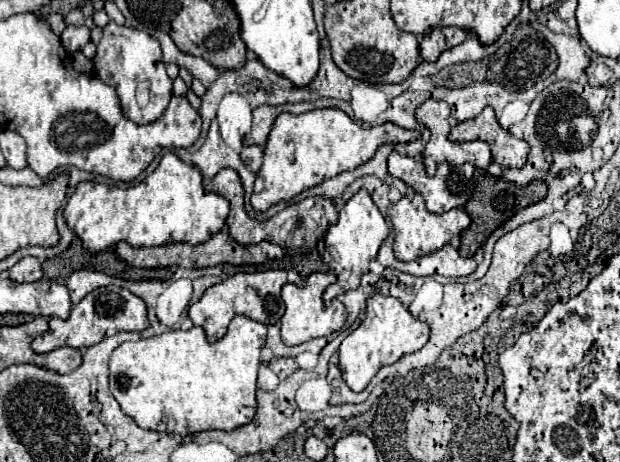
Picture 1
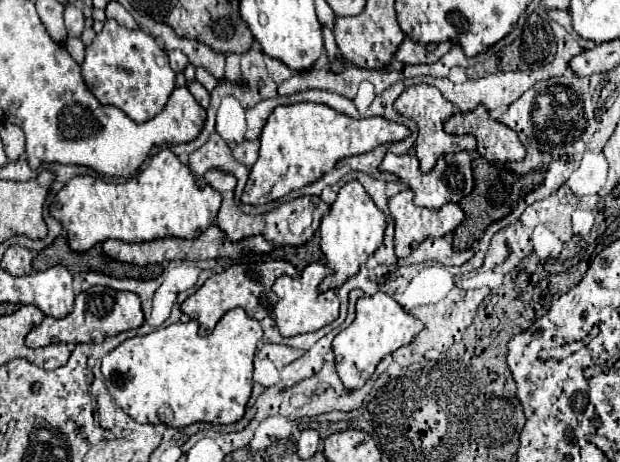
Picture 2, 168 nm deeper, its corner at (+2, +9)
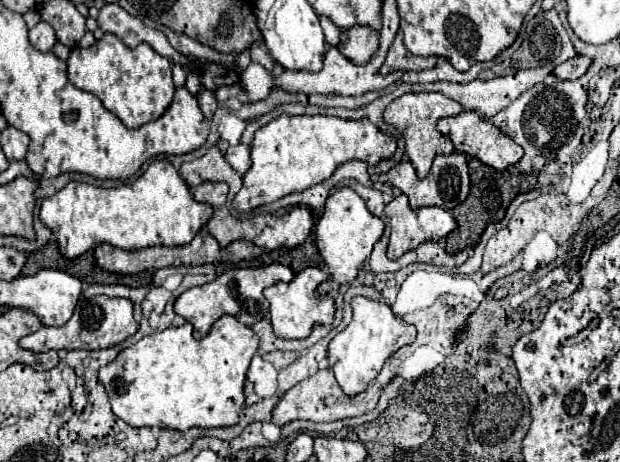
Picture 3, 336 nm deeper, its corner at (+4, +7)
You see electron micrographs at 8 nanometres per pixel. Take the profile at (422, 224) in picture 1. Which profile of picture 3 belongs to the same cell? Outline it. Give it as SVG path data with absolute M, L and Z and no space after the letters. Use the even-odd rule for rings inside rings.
M398 195L394 197L386 209L384 209L388 221L390 221L390 243L388 243L388 257L390 259L398 259L402 257L406 251L416 249L418 245L422 245L424 241L438 241L440 237L446 237L450 231L456 229L456 221L452 217L450 211L444 211L440 207L422 207L418 211L410 209L408 205L408 197L406 195Z

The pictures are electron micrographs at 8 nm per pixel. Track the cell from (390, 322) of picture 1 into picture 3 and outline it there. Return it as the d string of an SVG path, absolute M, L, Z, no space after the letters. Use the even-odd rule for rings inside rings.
M366 297L352 299L354 317L350 325L340 331L328 345L328 363L336 375L338 385L346 395L362 393L370 381L374 381L384 365L384 361L394 355L400 347L416 339L416 327L406 325L384 301L372 301Z

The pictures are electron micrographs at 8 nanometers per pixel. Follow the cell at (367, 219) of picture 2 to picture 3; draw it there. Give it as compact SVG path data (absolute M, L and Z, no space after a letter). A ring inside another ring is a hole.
M350 187L334 191L326 199L322 217L316 223L316 247L324 263L328 265L330 277L338 285L352 283L358 275L358 269L364 265L364 261L372 253L372 245L382 237L382 233L384 233L384 221L366 209L358 193L354 193Z

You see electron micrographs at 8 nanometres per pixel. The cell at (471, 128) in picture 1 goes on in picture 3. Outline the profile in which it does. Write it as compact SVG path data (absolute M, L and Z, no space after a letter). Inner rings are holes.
M464 111L452 117L444 117L438 121L438 131L446 137L450 137L450 141L454 143L456 151L478 157L484 165L494 167L496 171L506 169L508 165L514 165L522 159L524 151L520 145L516 145L508 135L504 135L498 127L494 127L490 121L484 121L482 117L478 117L476 111Z

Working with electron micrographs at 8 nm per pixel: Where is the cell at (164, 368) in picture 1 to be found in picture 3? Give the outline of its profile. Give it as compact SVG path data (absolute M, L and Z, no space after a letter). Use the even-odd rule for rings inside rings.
M222 315L202 339L192 337L192 325L168 327L156 331L136 345L118 353L118 357L98 371L98 379L104 385L112 411L116 417L132 427L160 427L188 431L192 427L230 427L238 423L238 413L245 403L244 383L250 359L258 351L256 333L240 323L232 315Z

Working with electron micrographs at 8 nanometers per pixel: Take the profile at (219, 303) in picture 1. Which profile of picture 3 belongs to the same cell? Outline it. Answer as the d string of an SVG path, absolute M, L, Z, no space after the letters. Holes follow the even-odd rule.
M266 265L266 267L246 267L246 269L230 269L226 273L222 273L220 277L216 277L214 281L200 285L200 287L192 287L188 291L184 291L176 301L174 301L174 311L178 315L182 315L188 323L194 325L194 331L204 337L210 327L222 317L222 315L232 315L236 317L240 323L244 325L254 325L260 319L266 317L268 313L268 301L262 295L262 291L278 281L292 281L294 273L290 271L290 267L286 265Z

